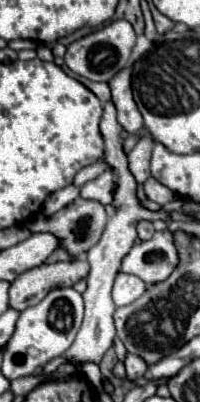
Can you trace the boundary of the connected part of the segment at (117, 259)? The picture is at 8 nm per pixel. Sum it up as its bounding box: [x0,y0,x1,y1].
[43,101,172,374]

